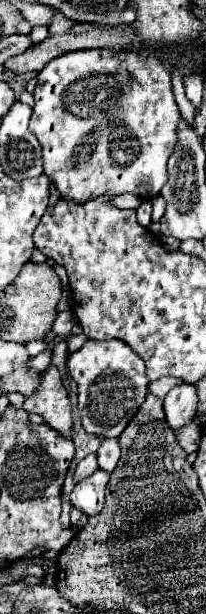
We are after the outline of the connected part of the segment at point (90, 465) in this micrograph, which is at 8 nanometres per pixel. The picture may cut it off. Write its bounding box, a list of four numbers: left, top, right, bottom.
[75,453,99,481]

